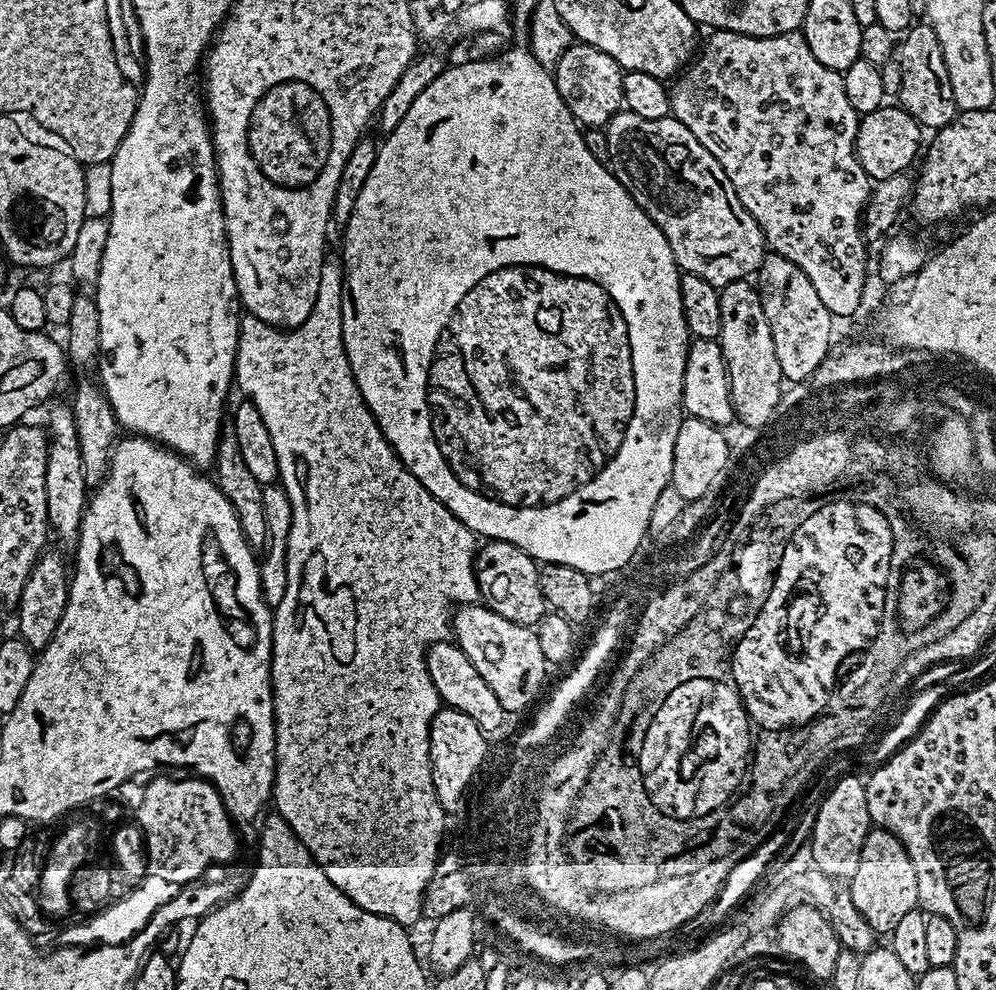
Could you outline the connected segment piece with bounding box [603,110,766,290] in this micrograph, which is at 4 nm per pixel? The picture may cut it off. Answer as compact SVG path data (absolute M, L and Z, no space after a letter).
M621 110L612 115L603 131L610 146L607 165L614 178L618 178L630 198L634 198L636 205L656 223L658 230L662 230L681 273L702 278L718 290L730 282L747 280L759 273L766 245L758 222L754 222L746 206L738 202L738 194L734 194L726 170L718 166L718 158L714 158L714 154L710 154L710 150L706 150L706 146L702 146L680 120L671 114L662 118L638 118L638 114Z

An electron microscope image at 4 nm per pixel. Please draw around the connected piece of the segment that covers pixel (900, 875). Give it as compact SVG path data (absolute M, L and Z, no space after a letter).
M869 827L866 838L862 842L862 854L858 858L858 870L854 870L848 884L850 898L854 898L854 906L858 906L858 914L866 918L866 922L877 934L891 934L894 926L910 910L918 907L918 874L914 874L914 862L910 862L910 854L906 854L906 846L894 834L884 828Z

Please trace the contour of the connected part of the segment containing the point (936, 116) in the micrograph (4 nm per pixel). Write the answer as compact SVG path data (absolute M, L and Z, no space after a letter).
M916 22L903 33L898 44L898 59L902 66L899 107L905 108L924 130L939 130L957 119L954 90L950 90L950 70L946 70L946 58L942 54L938 34L934 34L931 24Z

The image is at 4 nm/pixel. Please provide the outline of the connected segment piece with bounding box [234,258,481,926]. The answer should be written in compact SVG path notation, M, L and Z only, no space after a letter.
M332 258L325 259L320 275L320 285L318 286L318 298L314 302L314 310L310 310L310 318L302 322L302 326L297 328L283 329L274 328L272 325L262 322L257 316L247 314L240 317L240 337L236 347L236 375L234 377L235 387L240 388L240 396L245 400L251 400L254 406L258 406L258 414L262 414L262 422L266 422L266 430L270 430L270 439L274 441L274 454L278 454L278 477L279 487L284 487L284 492L288 495L288 508L292 511L292 521L288 524L288 553L284 556L284 568L288 571L288 581L284 584L284 593L280 596L280 601L274 604L274 615L272 617L272 701L274 702L274 718L276 719L276 780L272 784L272 800L274 801L275 811L287 822L294 830L294 834L310 850L310 854L316 860L317 866L342 890L342 894L349 896L352 901L362 910L370 914L378 914L390 918L394 922L405 926L412 926L415 920L421 919L421 908L423 906L424 892L427 890L429 882L435 874L437 861L442 856L440 850L440 839L444 836L444 819L446 813L444 807L438 802L434 782L432 781L432 755L430 754L430 726L433 718L442 707L442 701L434 682L428 673L428 662L426 659L426 648L422 643L420 645L420 636L432 636L428 638L444 638L449 635L450 625L454 615L453 606L463 606L466 604L477 603L481 599L479 582L476 581L476 555L478 551L478 537L476 533L471 532L463 522L398 458L398 454L384 437L384 431L380 429L380 423L372 417L372 411L364 405L362 394L358 390L358 382L352 377L352 367L348 361L348 355L344 349L344 335L342 334L342 298L344 297L344 266L343 263L332 261Z

